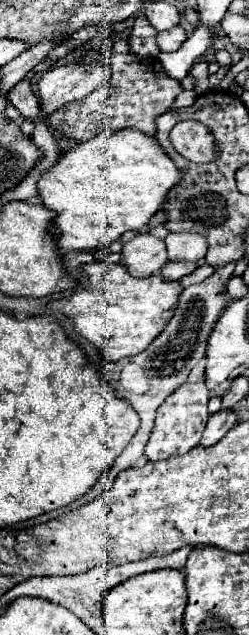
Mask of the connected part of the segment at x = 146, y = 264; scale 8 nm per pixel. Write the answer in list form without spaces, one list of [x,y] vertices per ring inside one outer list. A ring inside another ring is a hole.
[[[137,233],[131,241],[123,245],[121,265],[133,277],[149,277],[157,273],[167,263],[165,243],[149,233]]]

